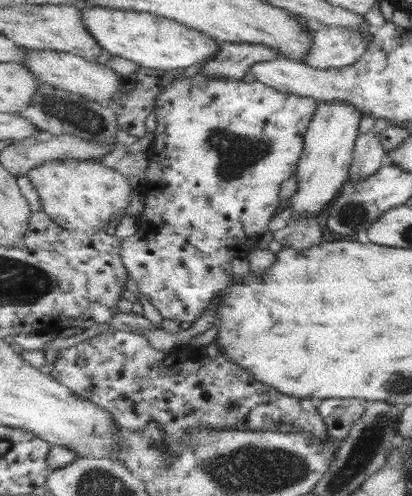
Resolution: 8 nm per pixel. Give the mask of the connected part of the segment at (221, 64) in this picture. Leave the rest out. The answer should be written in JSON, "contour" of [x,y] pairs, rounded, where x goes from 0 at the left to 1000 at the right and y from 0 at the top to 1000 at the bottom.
{"contour":[[[539,87],[539,101],[512,125],[490,131],[485,149],[590,161],[612,135],[677,117],[658,97],[602,87]]]}

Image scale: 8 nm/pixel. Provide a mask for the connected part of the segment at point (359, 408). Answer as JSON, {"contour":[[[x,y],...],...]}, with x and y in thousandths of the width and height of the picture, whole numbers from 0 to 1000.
{"contour":[[[796,802],[772,808],[772,817],[794,869],[823,889],[842,883],[857,857],[881,843],[896,810],[869,802]]]}

